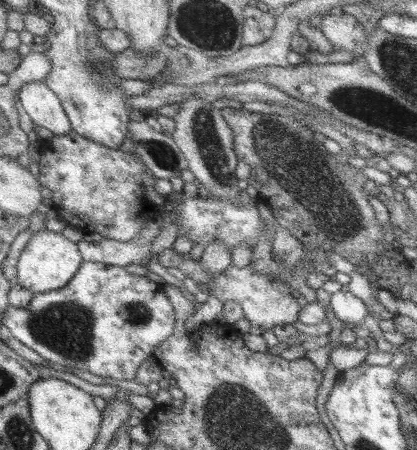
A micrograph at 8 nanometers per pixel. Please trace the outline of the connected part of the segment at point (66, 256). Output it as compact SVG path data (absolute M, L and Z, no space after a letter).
M37 231L22 250L17 262L18 283L37 293L48 293L64 287L76 275L83 259L75 242L68 240L61 233L53 231Z

